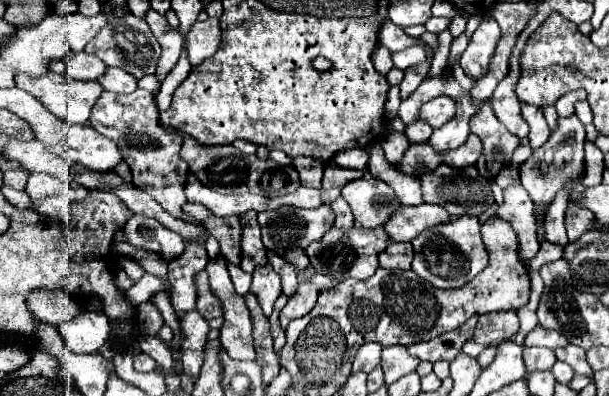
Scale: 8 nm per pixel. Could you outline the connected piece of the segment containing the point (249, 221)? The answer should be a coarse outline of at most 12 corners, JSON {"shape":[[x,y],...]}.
{"shape":[[257,212],[239,216],[243,230],[241,268],[267,262]]}

